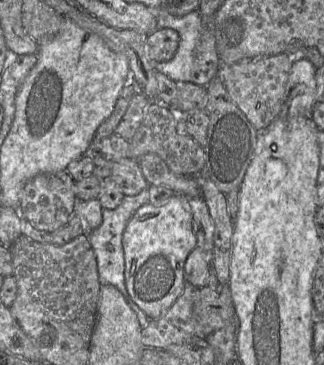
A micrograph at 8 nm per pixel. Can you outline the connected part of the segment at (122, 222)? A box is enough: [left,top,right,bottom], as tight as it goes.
[87,188,150,329]

